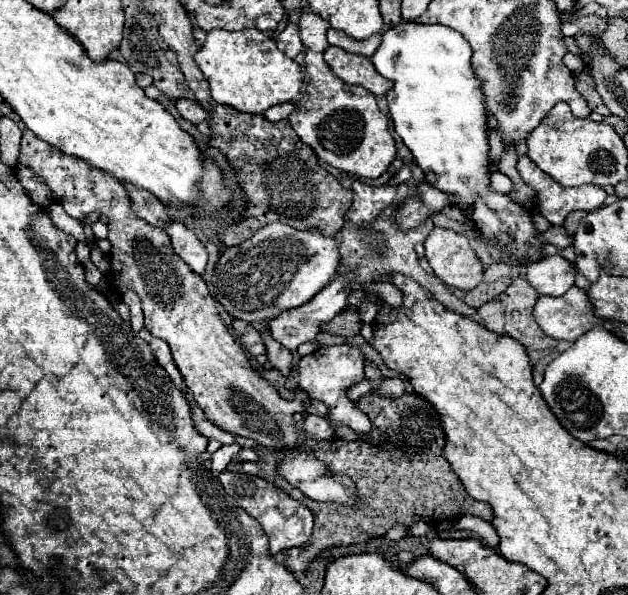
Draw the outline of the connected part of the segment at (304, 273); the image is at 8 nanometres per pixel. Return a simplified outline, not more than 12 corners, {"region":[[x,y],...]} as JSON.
{"region":[[275,221],[225,249],[211,285],[267,321],[331,279],[331,237]]}

